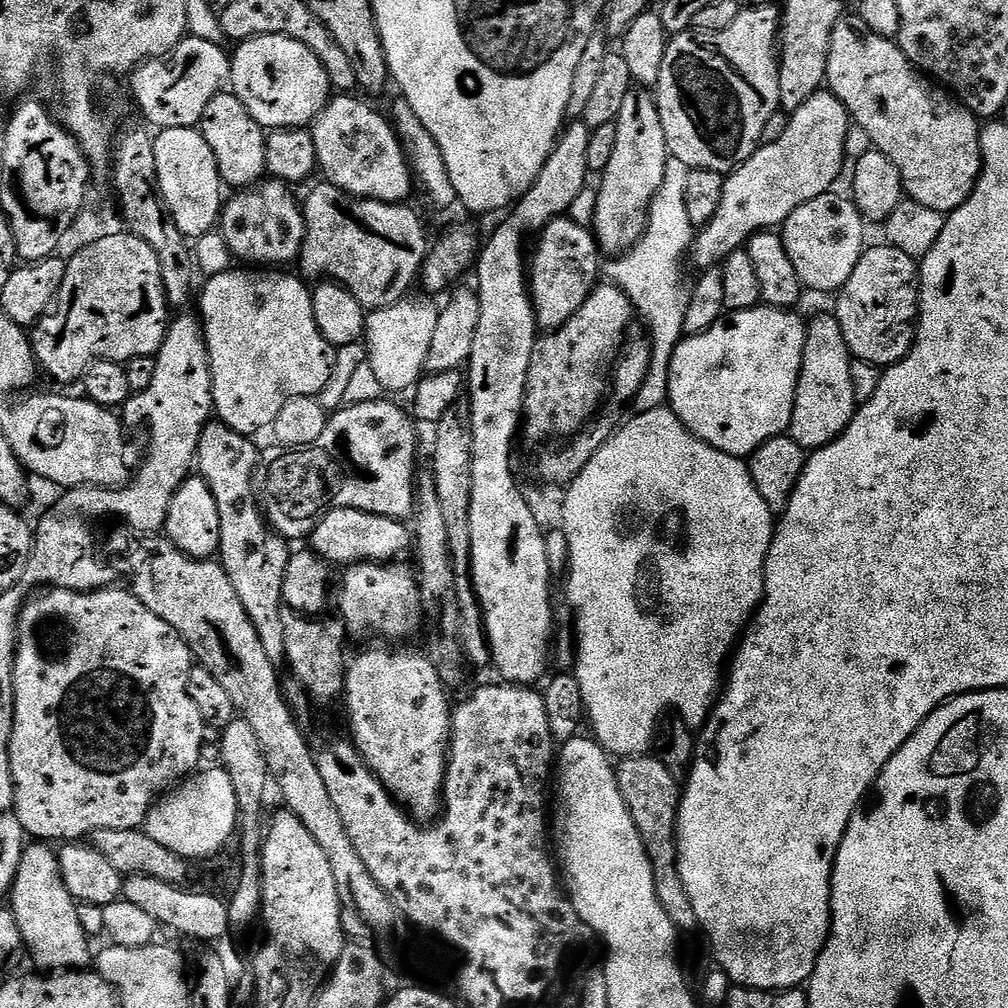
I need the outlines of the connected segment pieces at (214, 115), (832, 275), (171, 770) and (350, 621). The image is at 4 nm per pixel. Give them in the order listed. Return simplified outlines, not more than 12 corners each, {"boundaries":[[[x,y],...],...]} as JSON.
{"boundaries":[[[231,91],[210,98],[199,132],[221,181],[265,179],[266,132]],[[827,192],[782,226],[801,285],[839,293],[866,247],[864,217]],[[131,591],[20,611],[40,842],[140,828],[201,763],[187,642]],[[411,563],[343,569],[349,633],[404,640],[422,613]]]}

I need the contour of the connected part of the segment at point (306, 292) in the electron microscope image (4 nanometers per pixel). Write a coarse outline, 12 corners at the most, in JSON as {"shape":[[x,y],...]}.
{"shape":[[284,270],[203,281],[215,415],[252,438],[336,353]]}

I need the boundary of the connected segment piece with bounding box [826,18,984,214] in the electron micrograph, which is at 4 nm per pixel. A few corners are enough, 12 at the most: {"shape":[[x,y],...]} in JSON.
{"shape":[[841,18],[826,88],[907,199],[947,214],[981,121],[896,40]]}

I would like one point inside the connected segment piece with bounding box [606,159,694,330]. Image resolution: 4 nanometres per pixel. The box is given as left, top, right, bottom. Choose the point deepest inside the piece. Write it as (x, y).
(651, 274)

